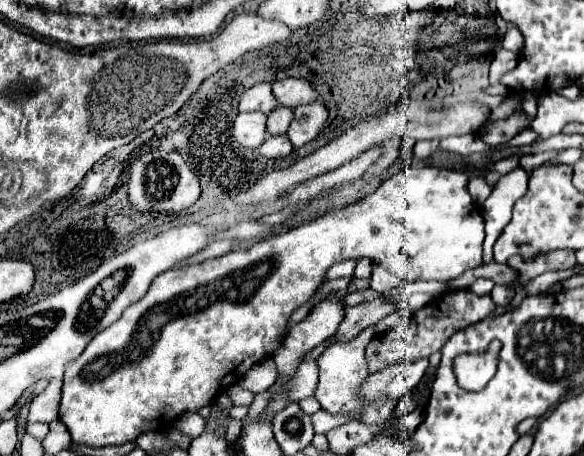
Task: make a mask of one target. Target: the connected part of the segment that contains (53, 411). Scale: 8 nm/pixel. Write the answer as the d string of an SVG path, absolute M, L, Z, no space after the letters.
M52 379L50 385L32 399L30 405L30 415L28 415L28 423L34 421L42 421L42 419L50 419L50 417L58 417L58 403L60 403L60 387L62 381Z

